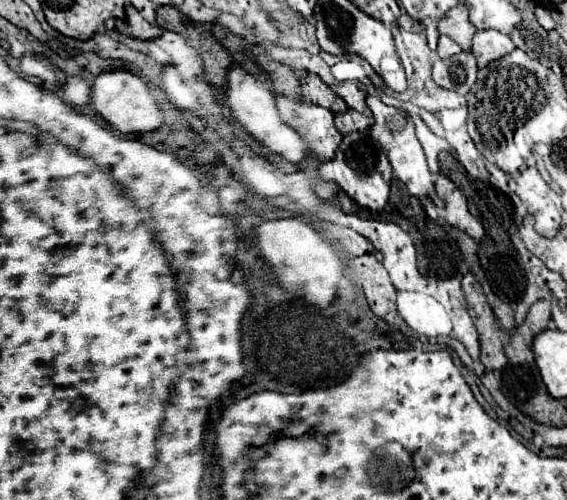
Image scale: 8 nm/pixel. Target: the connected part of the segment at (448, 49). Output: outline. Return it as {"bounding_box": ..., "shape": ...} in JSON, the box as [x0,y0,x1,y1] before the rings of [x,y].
{"bounding_box":[437,36,461,58],"shape":[[[449,36],[439,38],[439,44],[437,44],[437,56],[439,58],[449,58],[457,52],[461,52],[461,46],[457,46],[457,42],[453,42]]]}

